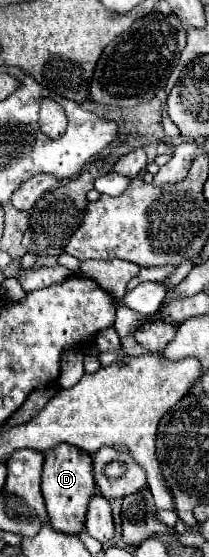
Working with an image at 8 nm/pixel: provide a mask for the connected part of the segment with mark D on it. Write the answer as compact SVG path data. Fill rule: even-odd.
M57 445L45 457L41 489L43 489L45 507L47 507L51 527L59 533L79 535L85 527L85 515L87 515L89 499L95 495L91 457L87 457L87 453L79 453L73 445Z

